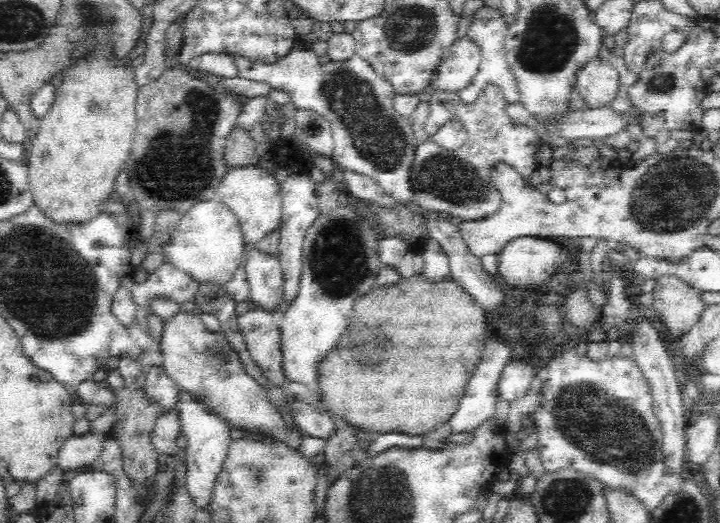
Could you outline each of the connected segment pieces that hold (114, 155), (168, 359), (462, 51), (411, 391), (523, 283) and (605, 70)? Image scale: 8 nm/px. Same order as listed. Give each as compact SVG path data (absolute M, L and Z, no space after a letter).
M92 50L92 58L61 72L63 82L58 86L58 96L47 115L39 119L38 132L27 151L28 184L33 204L44 213L44 217L58 225L82 225L98 217L110 200L115 178L125 168L131 152L139 87L133 67L127 61L115 62L114 65L112 62L109 50Z
M179 311L163 321L159 350L166 374L180 385L182 391L190 393L200 405L204 405L208 413L226 421L230 430L240 428L268 434L297 451L302 446L305 436L303 431L297 424L288 428L278 408L270 402L266 387L246 373L238 353L230 347L230 342L222 333L206 329L200 315Z
M467 35L458 38L449 49L447 56L438 66L431 87L434 91L458 93L467 88L477 76L481 64L482 49Z
M420 274L400 279L389 287L377 285L357 300L348 328L317 366L314 387L320 388L320 408L372 436L384 433L423 436L448 422L450 414L456 412L458 402L464 396L470 376L481 361L491 332L488 313L474 302L450 278L432 282Z
M520 237L511 240L496 254L498 276L504 278L506 284L516 288L536 288L546 283L550 277L556 275L563 265L570 262L571 255L566 248L551 239L538 237Z
M596 58L579 72L576 89L588 109L610 106L620 87L619 74L609 60Z

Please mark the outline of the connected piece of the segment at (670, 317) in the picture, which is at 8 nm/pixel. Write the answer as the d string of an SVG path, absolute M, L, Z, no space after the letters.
M676 275L656 278L652 308L659 313L659 327L673 338L682 337L698 322L704 310L703 294Z

